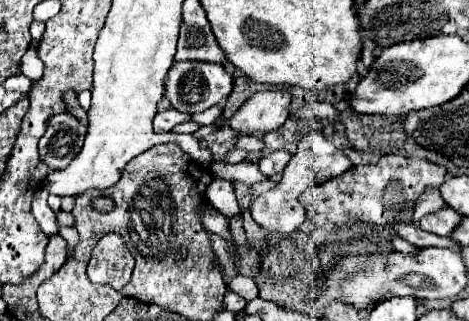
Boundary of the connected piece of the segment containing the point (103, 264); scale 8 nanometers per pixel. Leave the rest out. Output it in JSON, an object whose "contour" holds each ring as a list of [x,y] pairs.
{"contour":[[[108,233],[96,243],[88,269],[92,267],[90,279],[94,283],[110,283],[115,290],[122,291],[122,287],[132,277],[134,265],[134,257],[130,255],[122,237],[116,233]]]}

